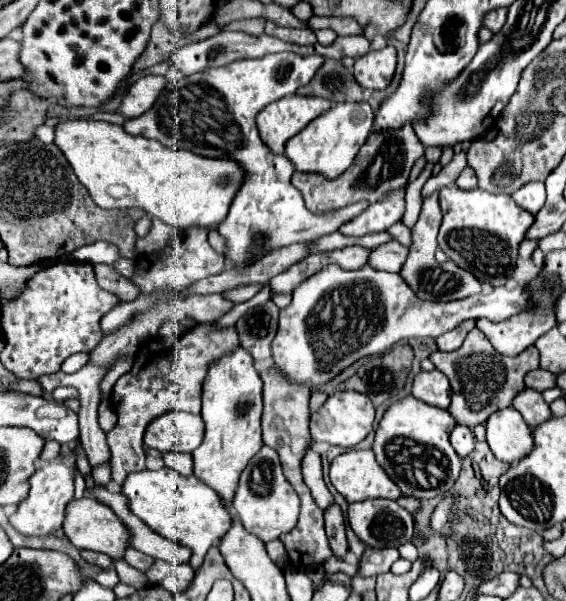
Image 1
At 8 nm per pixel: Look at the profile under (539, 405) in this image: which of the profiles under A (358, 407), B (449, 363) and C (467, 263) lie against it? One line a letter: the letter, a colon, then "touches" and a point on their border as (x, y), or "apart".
A: apart
B: touches (515, 395)
C: apart

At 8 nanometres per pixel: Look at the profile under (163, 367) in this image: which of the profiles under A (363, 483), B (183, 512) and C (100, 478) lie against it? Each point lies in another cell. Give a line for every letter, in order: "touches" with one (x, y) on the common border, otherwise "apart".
A: apart
B: touches (130, 473)
C: touches (110, 470)

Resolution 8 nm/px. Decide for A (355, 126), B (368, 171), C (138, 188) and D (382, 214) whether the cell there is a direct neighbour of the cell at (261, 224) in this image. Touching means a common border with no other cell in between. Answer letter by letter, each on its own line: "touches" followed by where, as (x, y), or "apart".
A: touches (290, 161)
B: touches (323, 212)
C: touches (199, 155)
D: touches (355, 216)

